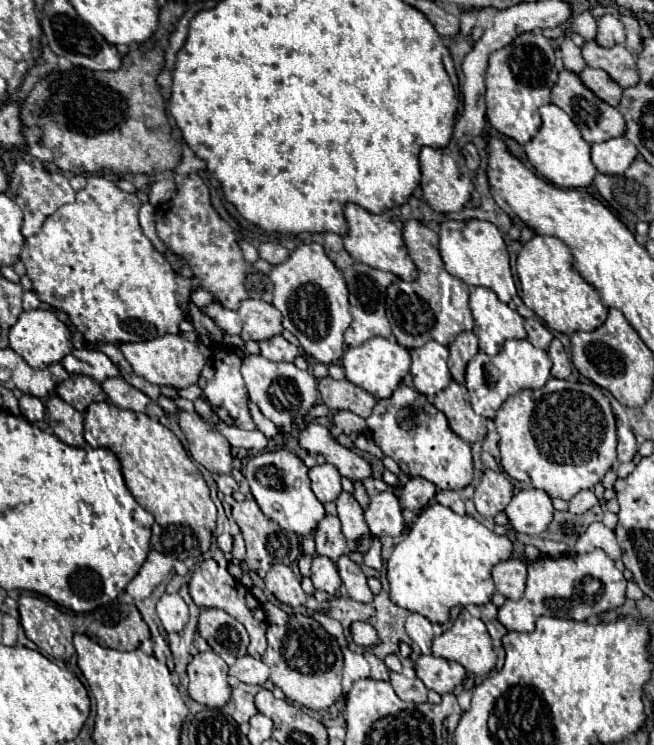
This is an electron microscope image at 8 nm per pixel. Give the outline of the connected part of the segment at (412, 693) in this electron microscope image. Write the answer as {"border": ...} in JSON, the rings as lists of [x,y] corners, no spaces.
{"border":[[[390,671],[390,683],[392,683],[396,695],[402,701],[412,701],[412,703],[424,703],[426,701],[426,691],[428,689],[424,687],[424,683],[418,677],[408,679],[402,673]]]}

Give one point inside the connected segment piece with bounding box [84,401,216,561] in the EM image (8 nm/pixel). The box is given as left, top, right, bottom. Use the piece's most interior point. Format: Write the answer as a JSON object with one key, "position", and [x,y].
{"position":[158,472]}

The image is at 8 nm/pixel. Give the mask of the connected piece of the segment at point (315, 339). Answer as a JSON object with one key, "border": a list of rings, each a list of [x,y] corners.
{"border":[[[300,245],[288,261],[272,267],[270,279],[274,283],[274,307],[282,313],[284,329],[294,333],[302,349],[318,363],[338,363],[344,355],[344,331],[352,323],[348,289],[342,273],[326,257],[322,245]]]}

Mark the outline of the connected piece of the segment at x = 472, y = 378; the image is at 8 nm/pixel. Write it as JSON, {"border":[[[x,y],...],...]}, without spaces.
{"border":[[[526,339],[506,341],[504,349],[494,357],[480,351],[468,363],[466,369],[466,387],[470,391],[470,403],[478,415],[494,419],[496,411],[508,397],[516,395],[522,389],[542,389],[550,377],[550,369],[552,369],[552,361],[548,359],[546,351],[536,349]]]}

